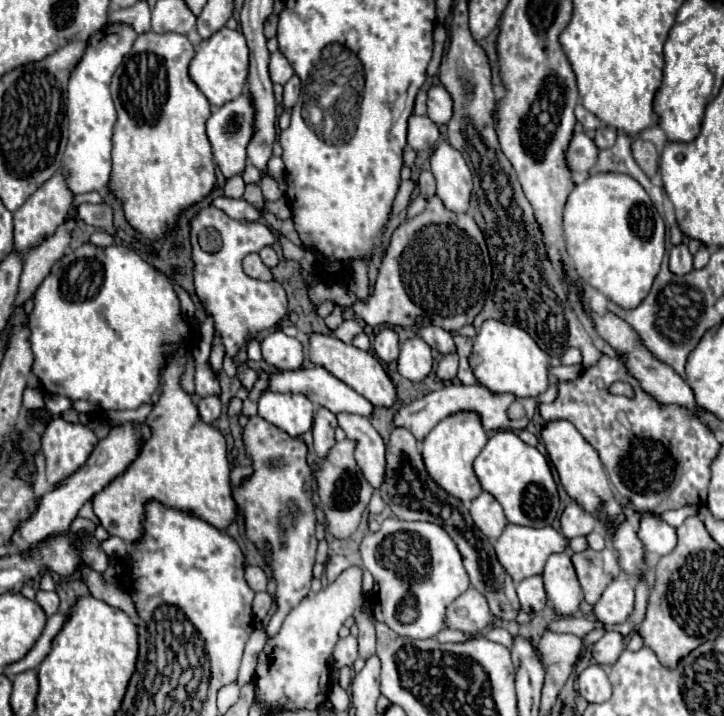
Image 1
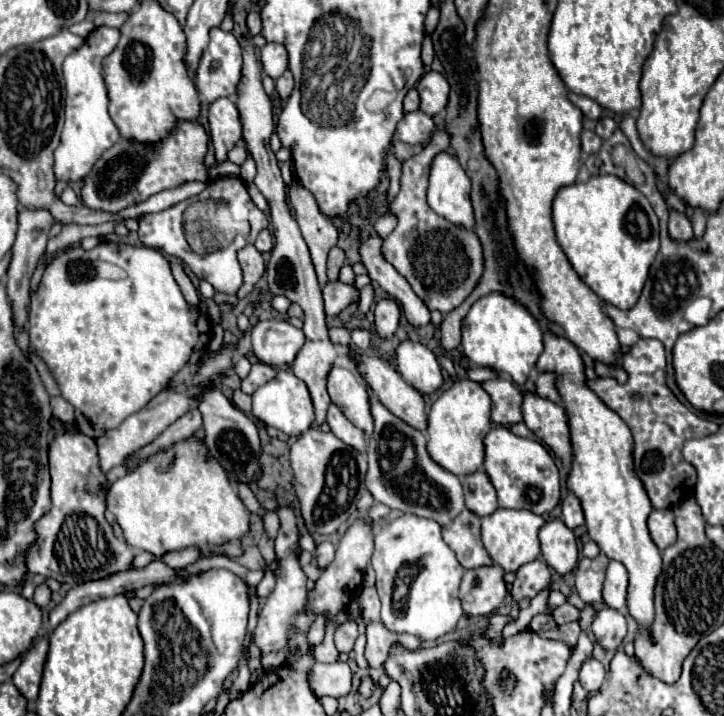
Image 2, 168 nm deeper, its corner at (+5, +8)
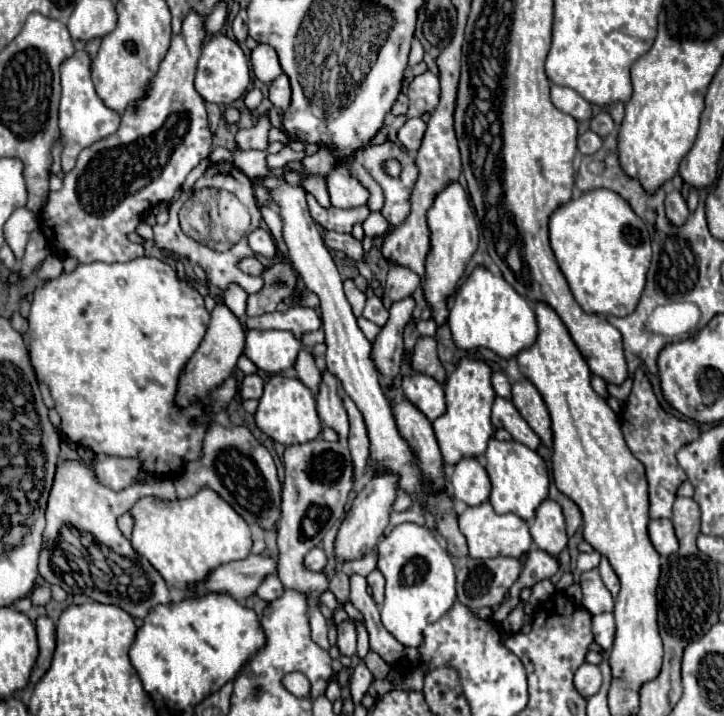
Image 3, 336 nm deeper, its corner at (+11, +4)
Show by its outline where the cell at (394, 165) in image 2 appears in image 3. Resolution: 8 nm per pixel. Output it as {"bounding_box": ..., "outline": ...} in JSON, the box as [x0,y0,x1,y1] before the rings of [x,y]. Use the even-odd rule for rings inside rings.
{"bounding_box":[362,212,389,238],"outline":[[[372,212],[362,224],[364,234],[370,238],[383,237],[389,230],[389,223],[380,212]]]}

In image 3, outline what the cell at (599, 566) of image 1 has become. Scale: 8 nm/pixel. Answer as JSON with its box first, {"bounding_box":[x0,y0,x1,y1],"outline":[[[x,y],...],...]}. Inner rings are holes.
{"bounding_box":[581,568,613,614],"outline":[[[597,568],[581,574],[581,590],[583,590],[583,606],[591,614],[603,614],[613,610],[613,598],[605,588]]]}

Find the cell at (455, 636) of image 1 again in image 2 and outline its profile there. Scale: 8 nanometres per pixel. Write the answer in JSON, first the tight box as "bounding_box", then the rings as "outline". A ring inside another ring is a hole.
{"bounding_box":[365,622,421,668],"outline":[[[369,622],[367,624],[367,646],[365,646],[365,658],[369,660],[371,668],[379,668],[383,666],[383,662],[387,660],[391,648],[399,644],[405,650],[415,650],[419,648],[421,640],[409,634],[397,634],[391,632],[389,628],[385,628],[383,622]]]}

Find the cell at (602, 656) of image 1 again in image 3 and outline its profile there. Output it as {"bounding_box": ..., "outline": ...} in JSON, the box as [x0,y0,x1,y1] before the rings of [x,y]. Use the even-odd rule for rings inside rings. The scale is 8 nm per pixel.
{"bounding_box":[591,612,615,650],"outline":[[[605,612],[605,614],[593,616],[591,628],[593,628],[595,642],[603,650],[609,650],[613,646],[613,640],[615,640],[615,620],[613,620],[613,612]]]}

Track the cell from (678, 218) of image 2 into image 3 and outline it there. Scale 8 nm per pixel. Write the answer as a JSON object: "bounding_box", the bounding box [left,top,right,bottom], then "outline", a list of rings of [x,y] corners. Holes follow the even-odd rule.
{"bounding_box":[665,190,689,226],"outline":[[[669,190],[669,192],[667,192],[665,212],[667,212],[671,224],[677,224],[677,226],[685,224],[685,220],[689,218],[689,210],[687,210],[685,200],[681,198],[681,192],[677,192],[677,190]]]}

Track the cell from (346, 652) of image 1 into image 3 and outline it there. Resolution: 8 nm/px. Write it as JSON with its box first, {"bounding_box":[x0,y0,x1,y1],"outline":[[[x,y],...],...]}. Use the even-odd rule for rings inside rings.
{"bounding_box":[337,622,357,656],"outline":[[[341,622],[337,624],[337,648],[343,656],[355,656],[357,648],[357,634],[355,634],[355,626],[351,622]]]}

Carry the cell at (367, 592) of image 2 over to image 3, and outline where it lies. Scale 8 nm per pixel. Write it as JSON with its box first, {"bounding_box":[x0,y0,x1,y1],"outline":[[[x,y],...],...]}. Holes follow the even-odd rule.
{"bounding_box":[367,570,385,604],"outline":[[[373,570],[373,572],[367,576],[367,582],[369,582],[371,590],[373,590],[373,602],[375,602],[375,604],[381,604],[381,602],[383,602],[383,590],[385,590],[385,580],[383,580],[381,572],[379,572],[379,570]]]}

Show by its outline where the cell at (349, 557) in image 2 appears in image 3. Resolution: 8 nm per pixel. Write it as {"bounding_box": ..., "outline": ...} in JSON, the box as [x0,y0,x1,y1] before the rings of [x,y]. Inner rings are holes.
{"bounding_box":[335,474,397,564],"outline":[[[377,474],[357,494],[357,498],[351,504],[351,510],[347,512],[347,516],[345,516],[345,520],[339,528],[337,540],[335,540],[335,560],[337,560],[337,564],[359,560],[365,554],[369,554],[371,550],[375,550],[379,538],[383,536],[385,526],[389,524],[389,512],[391,512],[393,500],[395,500],[395,492],[397,492],[397,478],[393,474]]]}

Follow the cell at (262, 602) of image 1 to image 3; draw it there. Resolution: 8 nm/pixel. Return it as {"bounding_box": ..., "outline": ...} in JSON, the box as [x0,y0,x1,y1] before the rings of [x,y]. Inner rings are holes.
{"bounding_box":[257,572,283,602],"outline":[[[273,572],[273,576],[265,576],[265,580],[257,588],[257,596],[265,602],[275,600],[277,596],[281,596],[281,592],[283,592],[283,584],[275,572]]]}

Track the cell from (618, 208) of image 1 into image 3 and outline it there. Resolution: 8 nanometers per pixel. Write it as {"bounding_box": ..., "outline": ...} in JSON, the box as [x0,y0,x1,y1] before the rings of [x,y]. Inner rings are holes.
{"bounding_box":[549,188,651,316],"outline":[[[607,188],[583,192],[577,200],[569,200],[551,214],[549,238],[557,264],[567,278],[575,300],[585,312],[605,316],[629,316],[635,310],[651,262],[651,238],[645,222],[633,212],[633,208],[629,208],[627,200],[623,200],[617,192],[609,192]]]}

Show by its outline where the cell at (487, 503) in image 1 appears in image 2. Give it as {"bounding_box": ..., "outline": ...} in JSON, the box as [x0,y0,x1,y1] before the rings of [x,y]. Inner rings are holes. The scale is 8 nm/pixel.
{"bounding_box":[461,470,499,516],"outline":[[[477,470],[473,474],[467,474],[461,478],[463,482],[463,494],[465,494],[465,504],[471,512],[477,516],[489,516],[499,508],[497,504],[497,494],[495,488],[485,474],[485,470]]]}

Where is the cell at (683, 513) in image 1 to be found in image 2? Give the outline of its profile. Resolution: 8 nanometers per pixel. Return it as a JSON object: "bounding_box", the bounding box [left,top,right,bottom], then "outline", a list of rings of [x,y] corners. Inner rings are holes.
{"bounding_box":[537,332,661,632],"outline":[[[551,332],[543,334],[543,342],[545,350],[537,360],[537,368],[541,372],[557,374],[555,384],[563,400],[571,430],[573,464],[567,476],[567,488],[581,500],[591,540],[597,542],[601,552],[613,560],[619,560],[627,568],[627,610],[639,624],[641,632],[649,632],[655,618],[653,590],[657,576],[661,574],[661,552],[651,540],[647,528],[647,516],[651,514],[653,506],[643,482],[633,468],[631,430],[615,410],[611,410],[593,390],[587,388],[585,364],[577,346],[571,340]]]}

